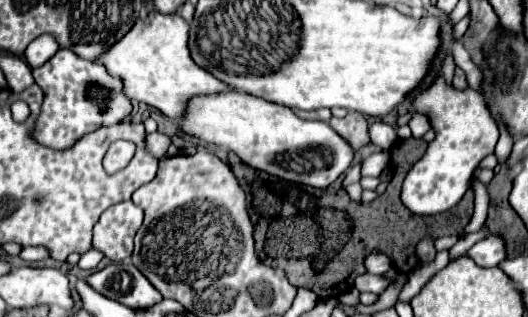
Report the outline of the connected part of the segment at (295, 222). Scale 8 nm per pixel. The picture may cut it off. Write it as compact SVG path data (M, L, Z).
M397 140L391 148L391 168L393 168L393 180L387 186L387 190L382 193L377 200L373 200L371 204L357 204L353 202L341 188L339 180L333 182L329 188L313 188L313 186L305 186L305 184L293 184L293 182L285 182L279 180L275 176L269 176L265 172L259 170L251 170L249 166L245 166L235 154L229 154L229 162L233 168L233 174L237 176L238 182L246 192L249 201L249 216L251 222L255 226L255 250L257 256L263 264L273 266L273 268L281 268L287 276L287 280L297 286L297 288L309 288L313 290L319 298L339 298L343 292L353 288L353 280L361 274L365 274L365 258L371 252L383 252L391 258L393 266L397 272L409 274L419 260L415 260L415 246L421 238L439 238L439 236L463 236L465 226L471 220L473 214L473 190L469 190L465 194L465 198L453 208L447 210L445 214L437 214L437 216L413 216L399 200L399 192L401 192L401 182L405 178L405 174L409 172L409 168L415 164L415 160L419 160L423 156L423 150L427 148L425 140Z

